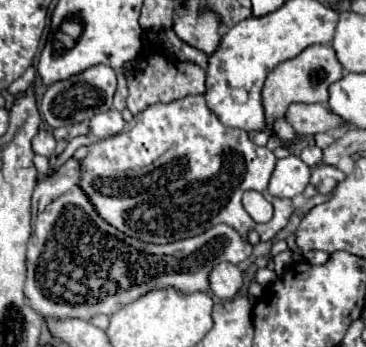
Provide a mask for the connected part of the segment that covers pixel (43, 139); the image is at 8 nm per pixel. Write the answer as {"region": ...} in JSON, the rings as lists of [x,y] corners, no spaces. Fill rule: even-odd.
{"region":[[[40,130],[36,134],[36,138],[32,140],[32,148],[36,154],[42,154],[42,156],[52,156],[54,154],[54,148],[56,148],[56,140],[52,136],[50,130]]]}

